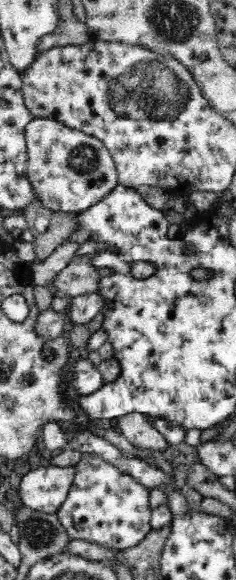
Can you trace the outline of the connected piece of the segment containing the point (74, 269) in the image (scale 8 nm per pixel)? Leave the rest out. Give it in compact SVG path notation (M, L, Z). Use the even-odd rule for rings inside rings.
M92 254L75 257L72 262L55 277L54 286L63 293L79 296L87 291L100 289L101 275L97 265L93 265Z

